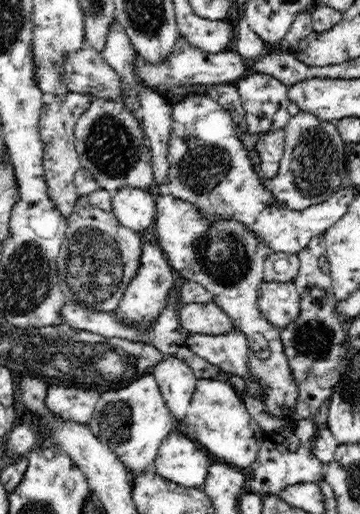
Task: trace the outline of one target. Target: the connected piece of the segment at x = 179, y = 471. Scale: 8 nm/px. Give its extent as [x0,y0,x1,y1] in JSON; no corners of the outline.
[153,429,210,489]

